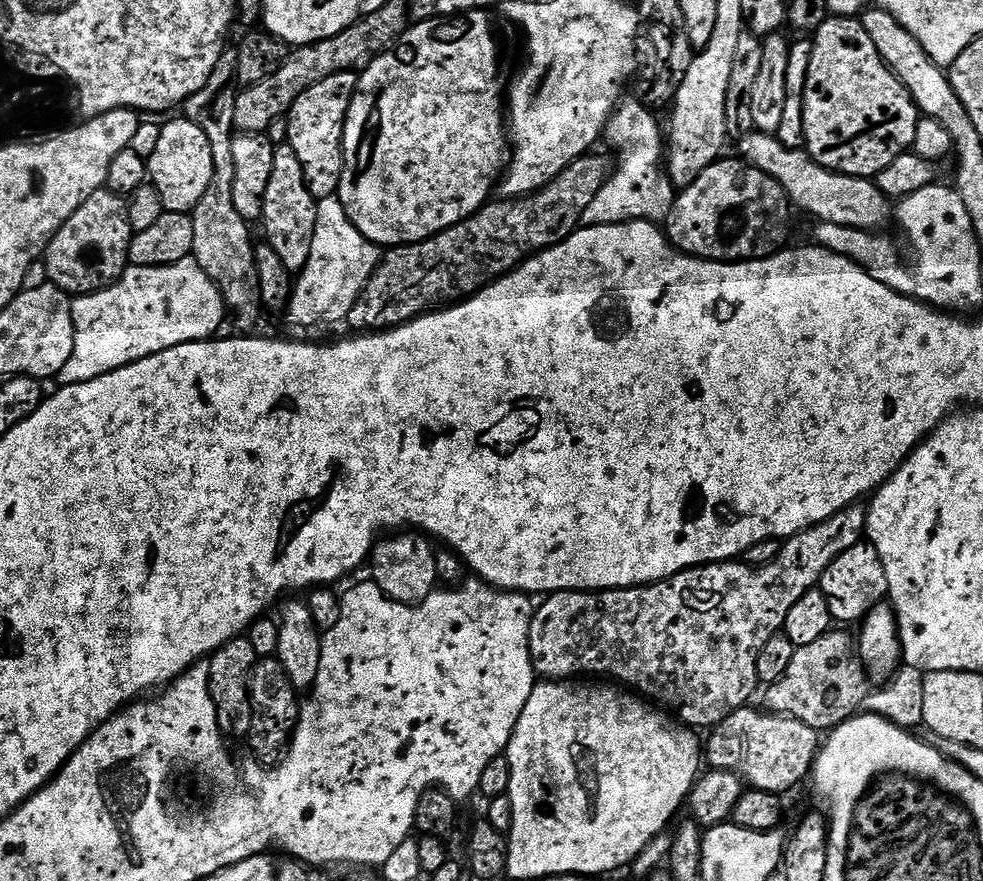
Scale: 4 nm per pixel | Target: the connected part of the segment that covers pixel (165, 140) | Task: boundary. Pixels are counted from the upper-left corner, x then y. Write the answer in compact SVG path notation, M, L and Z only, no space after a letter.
M177 118L173 124L161 126L152 144L152 153L146 156L147 183L160 200L160 207L165 213L191 213L205 192L209 191L208 164L204 161L204 148L199 139L201 137L193 125Z

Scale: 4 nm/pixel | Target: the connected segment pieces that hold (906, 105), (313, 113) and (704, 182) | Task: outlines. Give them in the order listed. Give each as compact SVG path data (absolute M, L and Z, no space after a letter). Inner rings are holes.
M832 18L814 33L802 102L802 148L809 160L828 172L874 178L912 148L922 117L874 50L874 42L852 24Z
M355 71L322 78L322 82L310 86L310 90L300 95L286 113L287 151L300 165L302 187L313 201L324 200L331 192L333 195L337 191L342 163L340 141L344 139L344 119L348 113L348 103L352 101L352 93L356 91L357 79Z
M724 158L711 164L689 188L677 195L680 197L668 216L666 227L673 249L697 260L739 264L745 260L765 260L787 245L784 243L788 240L790 204L780 185L767 173L739 163ZM738 226L744 226L740 238Z

